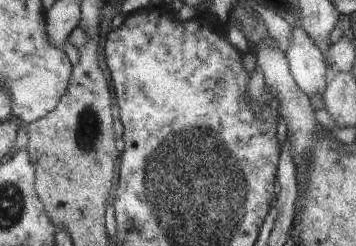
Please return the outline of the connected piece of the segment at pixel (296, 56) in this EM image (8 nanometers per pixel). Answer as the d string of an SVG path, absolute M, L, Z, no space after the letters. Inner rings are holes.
M293 27L289 47L284 53L295 85L308 95L319 97L328 80L321 52L302 29Z

